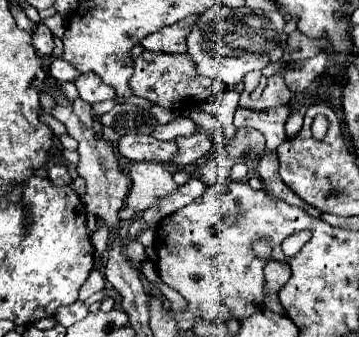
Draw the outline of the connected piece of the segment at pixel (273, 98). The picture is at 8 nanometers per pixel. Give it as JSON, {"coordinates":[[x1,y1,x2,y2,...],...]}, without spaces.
{"coordinates":[[286,69,272,75,268,79,266,89,262,91,262,95,256,101,250,101,250,97,246,93,242,93,240,95,240,107,242,109,252,109,252,111,266,111,266,109,276,107,276,105,286,105,290,101,292,93,284,85,284,73,286,73]]}

